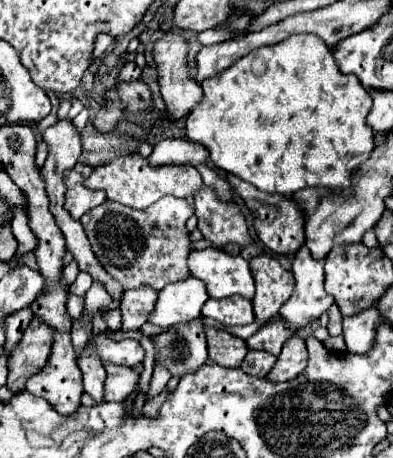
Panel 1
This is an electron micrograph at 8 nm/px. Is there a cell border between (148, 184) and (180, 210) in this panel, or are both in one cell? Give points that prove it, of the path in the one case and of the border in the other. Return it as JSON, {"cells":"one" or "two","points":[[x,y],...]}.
{"cells":"two","points":[[107,200],[115,201],[134,209],[144,210],[167,196],[187,199]]}

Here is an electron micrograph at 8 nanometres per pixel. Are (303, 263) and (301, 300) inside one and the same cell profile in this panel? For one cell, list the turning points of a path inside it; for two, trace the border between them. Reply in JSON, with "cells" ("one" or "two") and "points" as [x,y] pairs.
{"cells":"one","points":[[304,281]]}

